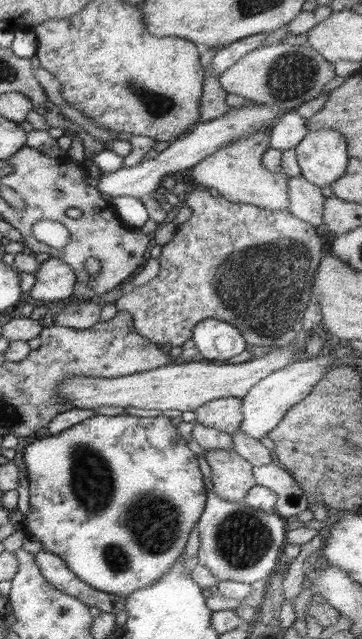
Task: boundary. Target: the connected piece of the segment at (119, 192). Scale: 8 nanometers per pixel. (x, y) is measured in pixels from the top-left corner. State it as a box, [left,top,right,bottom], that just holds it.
[95,103,280,199]

